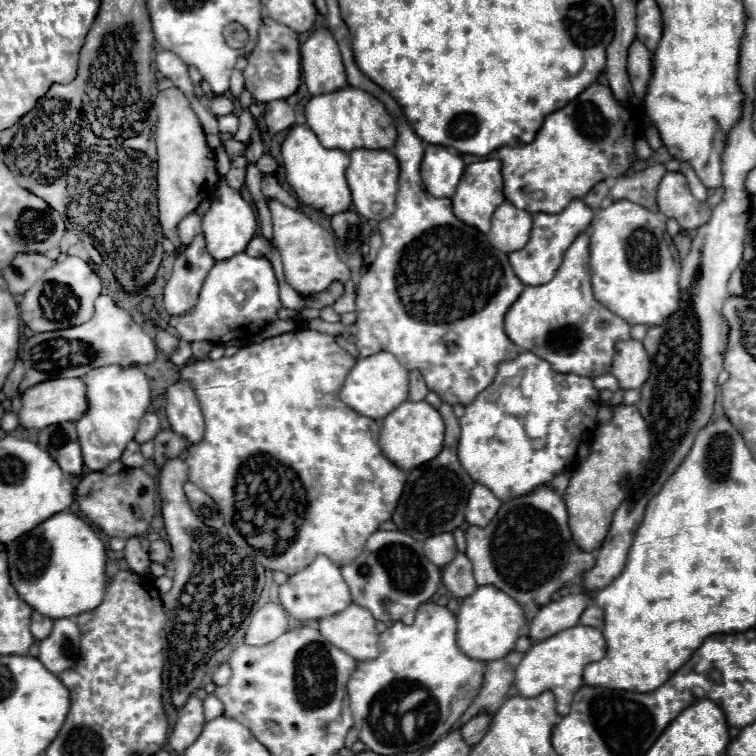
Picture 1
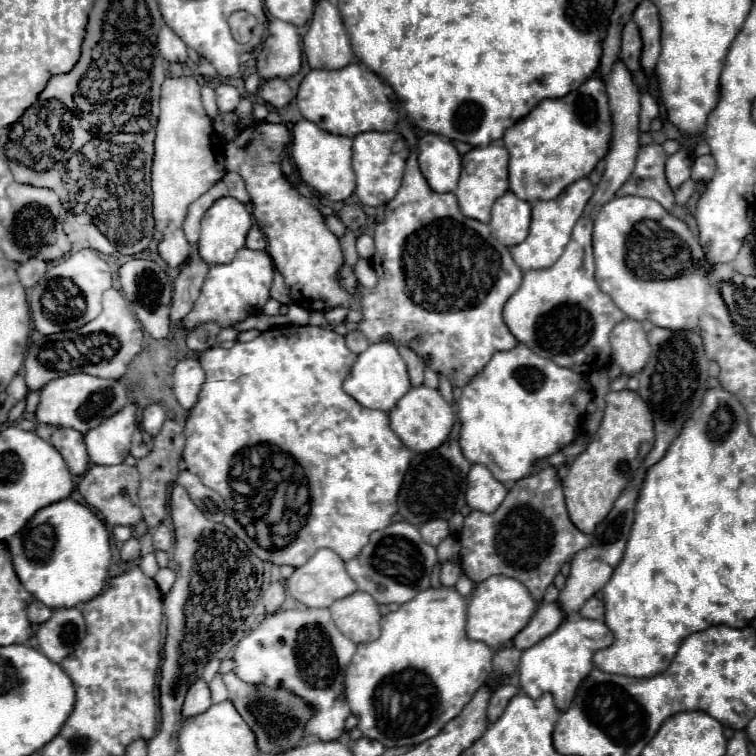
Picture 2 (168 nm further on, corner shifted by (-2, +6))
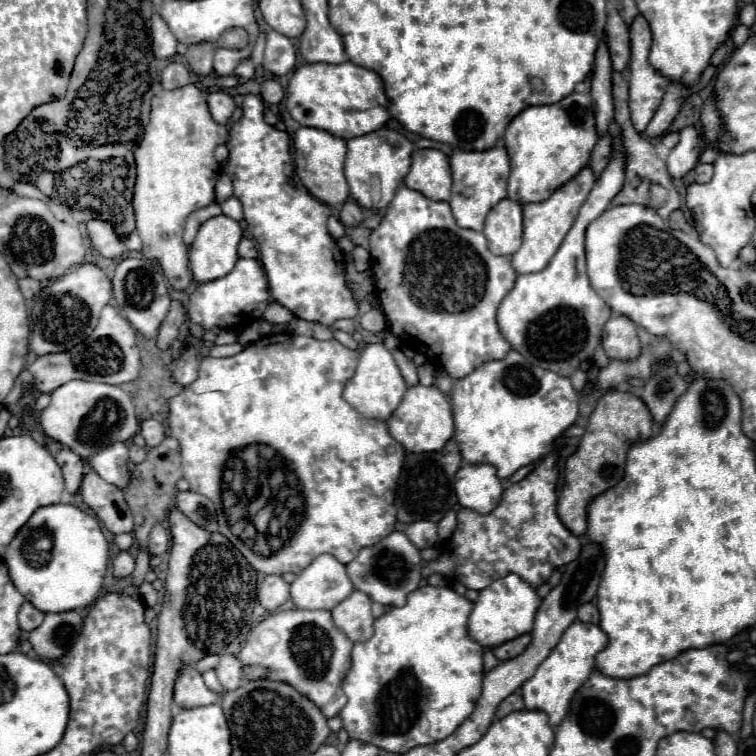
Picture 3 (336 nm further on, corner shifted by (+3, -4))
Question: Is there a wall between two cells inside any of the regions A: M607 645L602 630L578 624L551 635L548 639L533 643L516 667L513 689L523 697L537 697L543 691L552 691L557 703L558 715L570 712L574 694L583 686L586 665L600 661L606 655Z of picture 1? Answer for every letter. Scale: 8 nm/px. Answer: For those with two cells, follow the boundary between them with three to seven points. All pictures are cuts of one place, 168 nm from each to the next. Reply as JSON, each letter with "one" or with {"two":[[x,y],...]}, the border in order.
{"A":"one"}

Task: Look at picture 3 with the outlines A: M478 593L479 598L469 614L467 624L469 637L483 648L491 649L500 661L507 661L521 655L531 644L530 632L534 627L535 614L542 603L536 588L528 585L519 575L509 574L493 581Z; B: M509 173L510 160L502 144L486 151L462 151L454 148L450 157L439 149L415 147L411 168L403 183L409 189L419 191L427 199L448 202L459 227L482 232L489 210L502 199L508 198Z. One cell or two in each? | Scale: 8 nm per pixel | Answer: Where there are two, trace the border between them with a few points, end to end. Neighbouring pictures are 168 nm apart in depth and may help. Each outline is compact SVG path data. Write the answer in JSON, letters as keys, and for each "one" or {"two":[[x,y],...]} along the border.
{"A":{"two":[[529,633],[525,632],[491,649]]},"B":{"two":[[450,157],[451,193],[448,202]]}}

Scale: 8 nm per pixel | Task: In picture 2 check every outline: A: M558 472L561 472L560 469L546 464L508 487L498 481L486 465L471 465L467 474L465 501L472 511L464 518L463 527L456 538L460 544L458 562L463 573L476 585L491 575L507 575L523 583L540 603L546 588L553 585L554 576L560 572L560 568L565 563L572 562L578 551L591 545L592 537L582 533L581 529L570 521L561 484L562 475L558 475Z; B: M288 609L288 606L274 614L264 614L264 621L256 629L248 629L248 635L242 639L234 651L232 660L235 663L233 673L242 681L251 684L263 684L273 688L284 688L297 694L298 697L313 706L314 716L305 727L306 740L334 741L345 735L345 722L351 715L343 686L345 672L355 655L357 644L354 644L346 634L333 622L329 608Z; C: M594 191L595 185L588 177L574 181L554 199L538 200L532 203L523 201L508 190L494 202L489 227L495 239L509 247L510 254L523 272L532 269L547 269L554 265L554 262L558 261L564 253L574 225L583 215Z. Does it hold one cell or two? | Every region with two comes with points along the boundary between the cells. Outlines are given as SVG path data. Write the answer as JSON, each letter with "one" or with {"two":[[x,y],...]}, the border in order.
{"A":{"two":[[508,487],[505,496],[492,512],[472,510]]},"B":"one","C":{"two":[[531,203],[527,235],[520,242],[509,248]]}}

